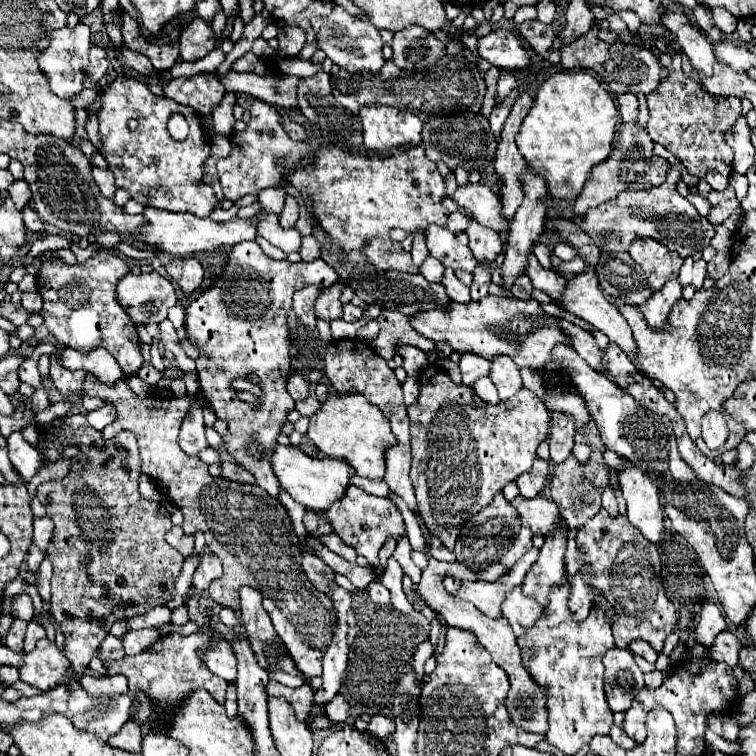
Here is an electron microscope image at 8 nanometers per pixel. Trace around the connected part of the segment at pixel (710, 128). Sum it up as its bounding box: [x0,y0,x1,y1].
[648,71,742,177]

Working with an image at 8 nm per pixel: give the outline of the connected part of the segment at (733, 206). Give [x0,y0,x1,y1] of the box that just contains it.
[710,199,740,223]

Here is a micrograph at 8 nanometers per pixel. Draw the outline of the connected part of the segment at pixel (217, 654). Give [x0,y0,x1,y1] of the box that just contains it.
[202,641,236,681]

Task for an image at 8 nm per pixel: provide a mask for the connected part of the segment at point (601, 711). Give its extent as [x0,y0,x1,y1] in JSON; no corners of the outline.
[518,583,614,755]

